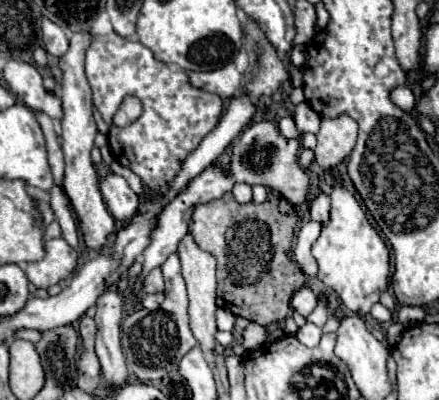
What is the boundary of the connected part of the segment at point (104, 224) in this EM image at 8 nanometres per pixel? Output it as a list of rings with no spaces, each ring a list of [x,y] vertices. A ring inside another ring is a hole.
[[[75,32],[69,40],[69,50],[59,58],[59,68],[63,72],[63,84],[61,84],[61,108],[63,108],[63,118],[61,118],[61,138],[63,138],[63,154],[65,154],[65,182],[63,190],[79,218],[79,228],[85,240],[87,250],[99,250],[105,242],[107,236],[113,232],[113,216],[109,214],[101,192],[99,192],[99,178],[95,172],[95,166],[91,162],[91,148],[93,140],[97,134],[97,126],[93,120],[93,104],[91,104],[91,86],[85,76],[85,52],[87,46],[91,44],[91,34],[89,32]]]

